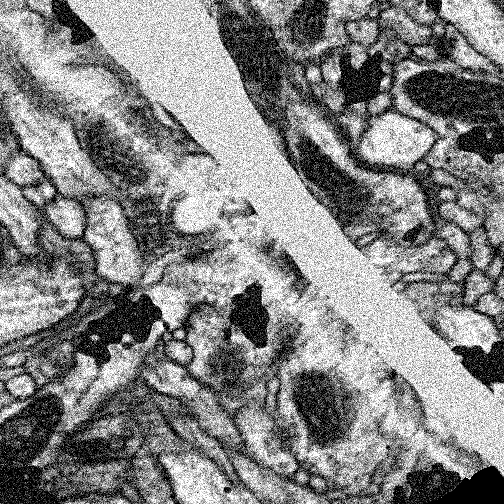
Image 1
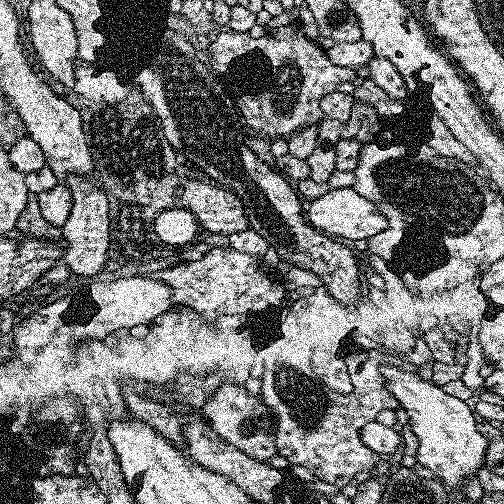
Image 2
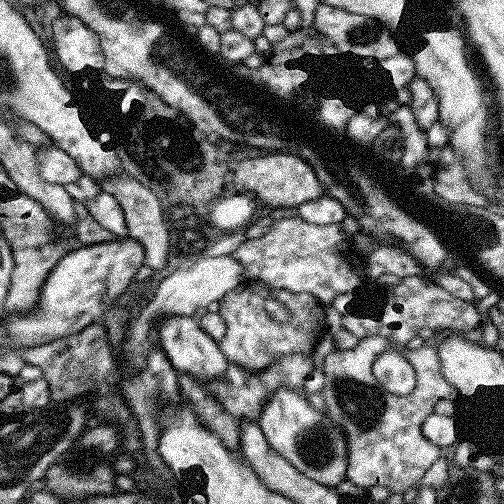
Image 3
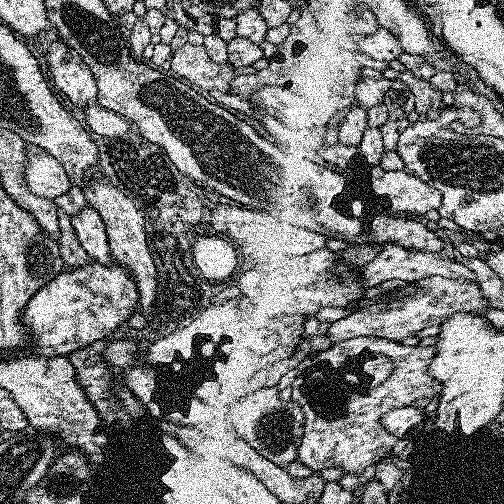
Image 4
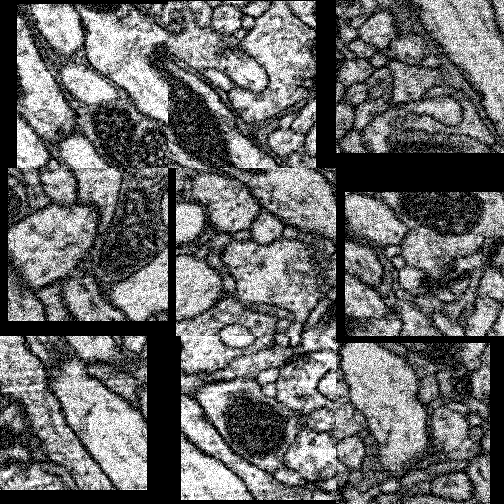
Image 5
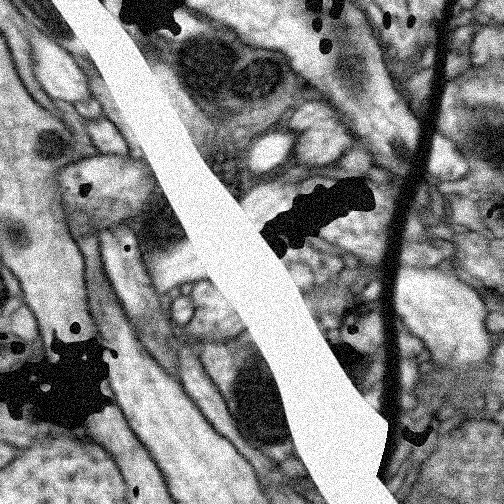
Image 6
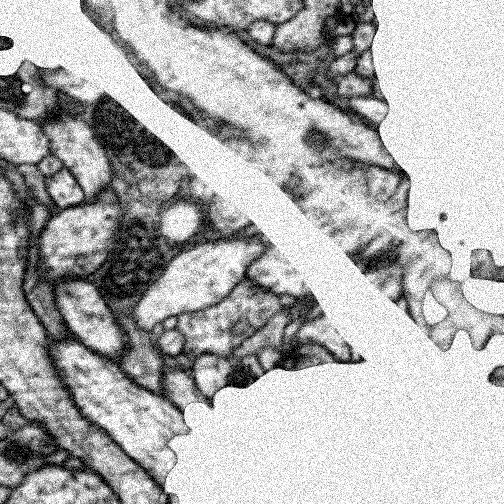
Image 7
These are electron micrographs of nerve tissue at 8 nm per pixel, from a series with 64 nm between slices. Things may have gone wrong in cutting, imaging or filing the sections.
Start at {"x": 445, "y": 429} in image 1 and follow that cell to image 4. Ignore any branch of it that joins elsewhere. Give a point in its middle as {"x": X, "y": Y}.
{"x": 478, "y": 391}

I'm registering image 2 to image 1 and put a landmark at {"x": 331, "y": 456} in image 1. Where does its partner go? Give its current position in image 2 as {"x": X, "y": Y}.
{"x": 313, "y": 448}

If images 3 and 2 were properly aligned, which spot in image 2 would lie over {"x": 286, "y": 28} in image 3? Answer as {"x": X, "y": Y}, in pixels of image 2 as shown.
{"x": 279, "y": 3}

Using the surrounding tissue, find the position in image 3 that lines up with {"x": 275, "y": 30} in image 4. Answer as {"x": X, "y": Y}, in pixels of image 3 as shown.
{"x": 269, "y": 27}

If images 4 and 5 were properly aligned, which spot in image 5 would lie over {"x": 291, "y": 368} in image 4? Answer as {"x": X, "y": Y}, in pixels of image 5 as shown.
{"x": 271, "y": 369}

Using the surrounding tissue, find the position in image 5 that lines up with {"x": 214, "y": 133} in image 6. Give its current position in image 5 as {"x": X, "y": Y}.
{"x": 120, "y": 183}

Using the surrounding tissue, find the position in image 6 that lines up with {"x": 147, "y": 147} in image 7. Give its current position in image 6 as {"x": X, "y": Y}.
{"x": 247, "y": 83}

